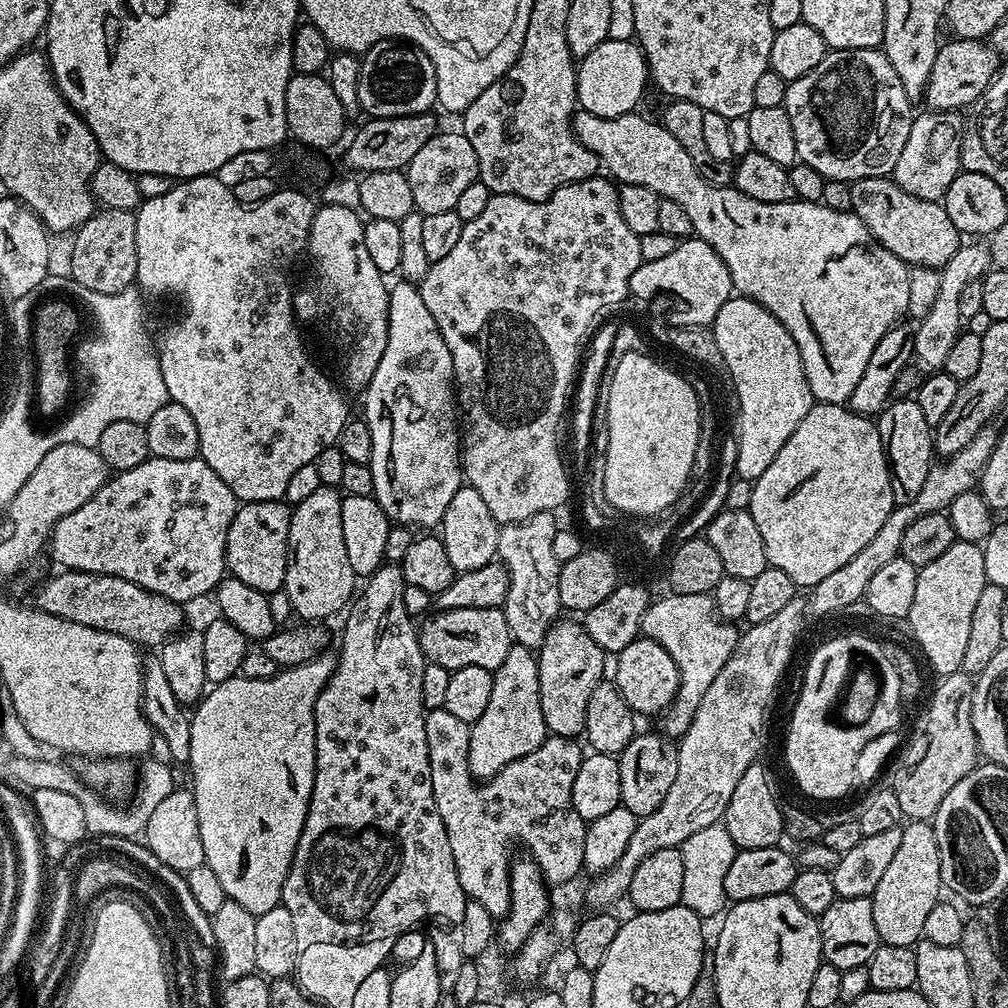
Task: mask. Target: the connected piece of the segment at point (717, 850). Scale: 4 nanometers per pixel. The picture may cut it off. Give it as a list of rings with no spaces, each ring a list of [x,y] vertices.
[[[723,823],[706,826],[706,830],[698,830],[698,834],[690,834],[686,842],[681,844],[682,854],[682,898],[684,904],[693,916],[707,918],[707,916],[719,917],[725,911],[728,895],[726,894],[726,874],[730,870],[730,862],[734,862],[738,851],[734,838],[730,838],[730,830],[726,830]]]

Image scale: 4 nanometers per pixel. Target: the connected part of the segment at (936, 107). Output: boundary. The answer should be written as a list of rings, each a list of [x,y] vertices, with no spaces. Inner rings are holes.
[[[957,40],[941,43],[936,49],[934,70],[930,70],[930,82],[924,90],[923,103],[934,112],[954,112],[975,104],[988,89],[1002,63],[1001,53],[984,40]]]

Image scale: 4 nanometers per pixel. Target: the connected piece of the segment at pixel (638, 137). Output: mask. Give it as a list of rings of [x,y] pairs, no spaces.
[[[583,110],[572,113],[572,133],[608,168],[607,175],[620,184],[637,184],[654,190],[661,200],[673,200],[686,210],[693,233],[706,241],[716,251],[718,258],[726,262],[730,270],[732,287],[737,293],[758,302],[794,338],[798,354],[802,354],[802,366],[806,370],[806,382],[812,391],[813,401],[822,404],[847,405],[854,386],[874,354],[874,346],[895,326],[905,319],[910,306],[910,268],[886,246],[882,246],[866,230],[864,223],[850,212],[830,210],[823,202],[811,200],[787,200],[786,202],[758,202],[746,198],[735,186],[716,188],[707,184],[698,174],[690,154],[682,150],[678,138],[666,130],[663,123],[647,120],[636,112],[627,112],[618,118],[598,118]]]

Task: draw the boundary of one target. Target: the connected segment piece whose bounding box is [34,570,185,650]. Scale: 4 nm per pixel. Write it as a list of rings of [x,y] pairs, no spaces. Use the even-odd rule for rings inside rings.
[[[60,570],[57,573],[36,592],[34,604],[41,612],[90,626],[94,630],[113,632],[137,646],[148,647],[148,650],[159,649],[160,645],[185,627],[185,609],[181,605],[126,578],[71,570]]]

